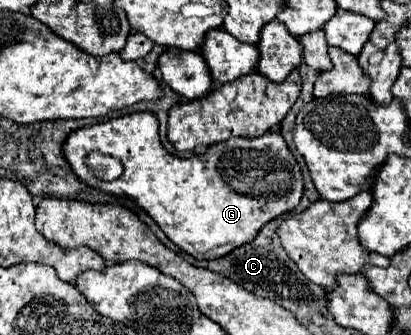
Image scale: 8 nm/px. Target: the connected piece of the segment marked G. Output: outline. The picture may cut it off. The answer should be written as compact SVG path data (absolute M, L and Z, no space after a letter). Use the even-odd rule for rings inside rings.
M135 112L71 132L65 158L89 186L137 200L177 248L199 260L221 258L253 242L267 222L297 208L305 190L301 168L299 164L295 168L295 156L279 132L251 140L229 138L201 156L175 158L161 146L159 122L151 112ZM93 150L119 158L125 166L121 178L113 182L97 178L85 162Z

